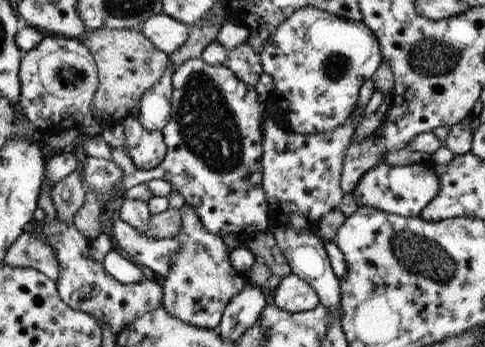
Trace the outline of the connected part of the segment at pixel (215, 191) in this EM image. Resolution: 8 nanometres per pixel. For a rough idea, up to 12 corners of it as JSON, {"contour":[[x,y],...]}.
{"contour":[[198,57],[175,68],[161,178],[209,233],[268,231],[254,85]]}

